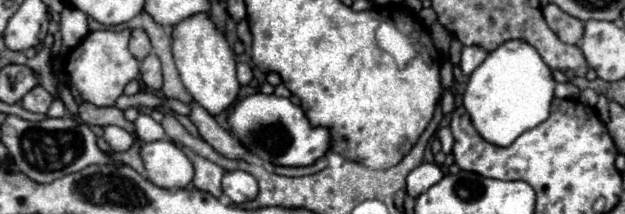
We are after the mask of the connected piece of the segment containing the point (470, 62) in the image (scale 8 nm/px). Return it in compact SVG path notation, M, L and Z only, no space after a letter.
M468 46L462 50L462 62L460 62L460 68L466 76L470 76L482 62L484 58L488 56L488 52L484 52L484 48L476 48L476 46Z

